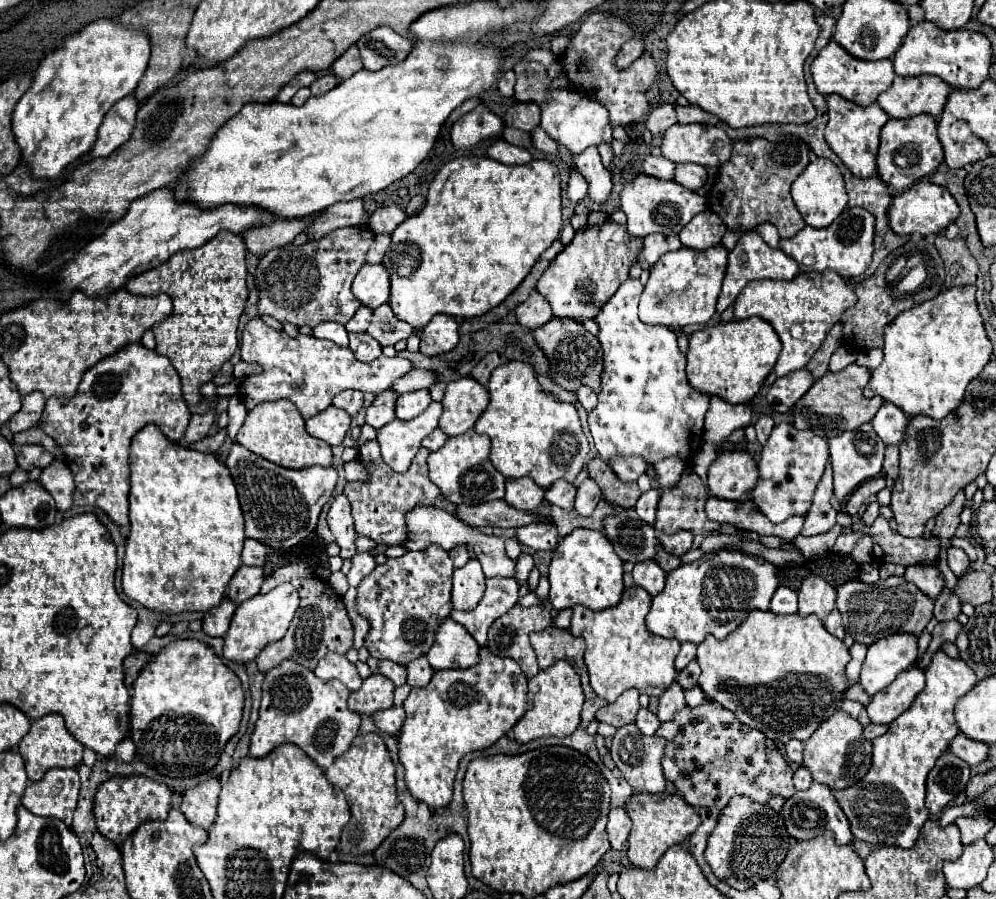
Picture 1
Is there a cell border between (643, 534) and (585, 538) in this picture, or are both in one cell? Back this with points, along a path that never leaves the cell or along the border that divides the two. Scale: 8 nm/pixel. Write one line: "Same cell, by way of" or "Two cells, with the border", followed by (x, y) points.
Two cells, with the border (604, 530), (604, 534), (607, 536), (607, 539), (609, 539), (609, 541), (611, 542), (611, 545), (614, 547), (615, 553), (624, 562)

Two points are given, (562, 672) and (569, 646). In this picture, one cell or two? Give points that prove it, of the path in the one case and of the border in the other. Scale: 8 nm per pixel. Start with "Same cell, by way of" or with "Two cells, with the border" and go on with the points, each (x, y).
Two cells, with the border (540, 670), (548, 669), (562, 660), (570, 663), (579, 674), (586, 700)

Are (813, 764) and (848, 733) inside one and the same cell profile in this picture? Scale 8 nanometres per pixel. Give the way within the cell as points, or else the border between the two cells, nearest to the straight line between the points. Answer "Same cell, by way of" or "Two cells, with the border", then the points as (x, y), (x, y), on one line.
Same cell, by way of (831, 749)

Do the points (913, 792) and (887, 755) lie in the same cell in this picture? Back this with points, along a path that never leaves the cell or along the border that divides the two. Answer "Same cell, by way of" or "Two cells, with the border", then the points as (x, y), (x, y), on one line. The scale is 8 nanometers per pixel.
Same cell, by way of (890, 778)

